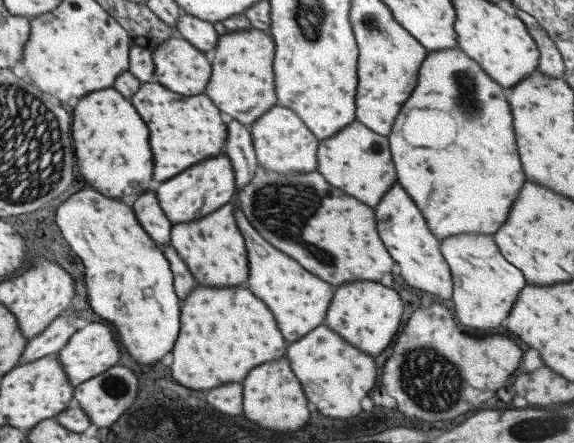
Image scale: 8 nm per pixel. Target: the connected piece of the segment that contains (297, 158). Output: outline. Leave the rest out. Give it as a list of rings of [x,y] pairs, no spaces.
[[[275,104],[249,126],[249,132],[256,161],[261,168],[279,174],[307,174],[316,170],[318,140],[293,110]]]

